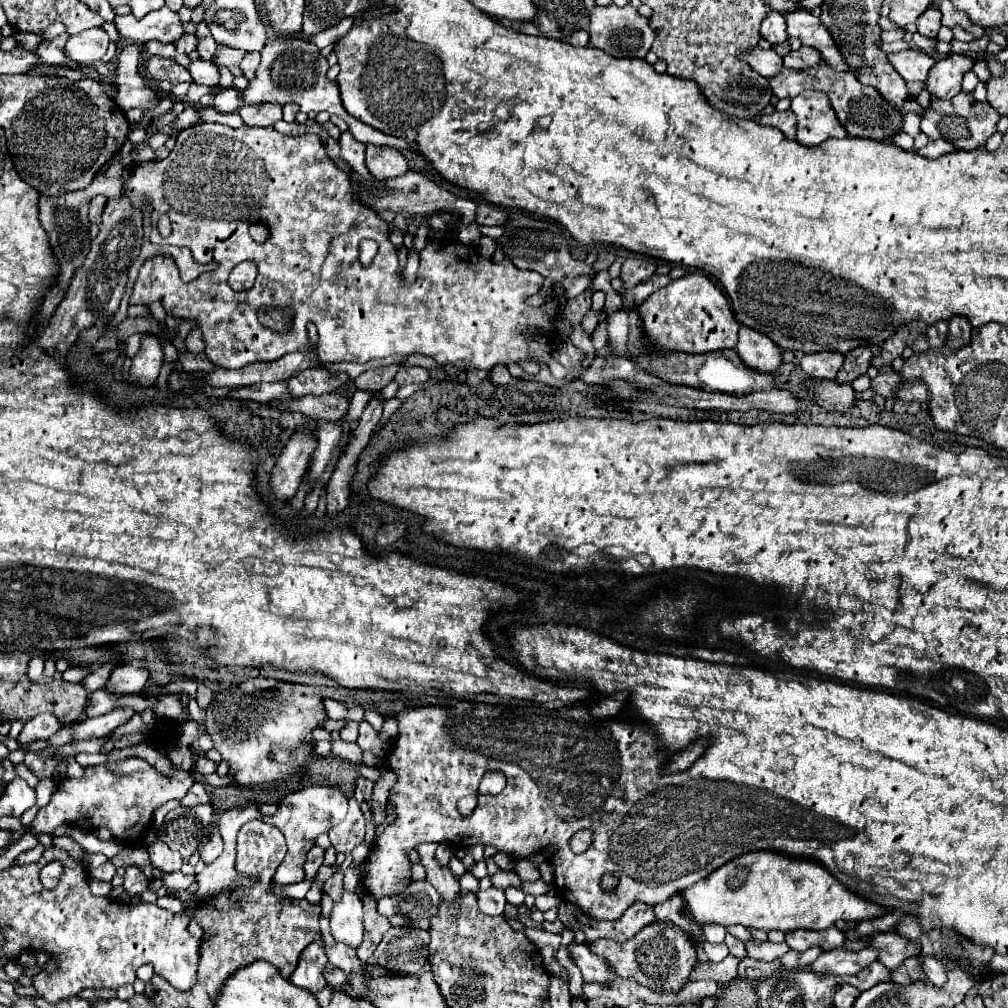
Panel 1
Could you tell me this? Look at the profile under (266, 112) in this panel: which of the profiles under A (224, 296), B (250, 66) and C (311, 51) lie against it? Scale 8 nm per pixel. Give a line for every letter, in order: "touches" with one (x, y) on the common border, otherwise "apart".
A: touches (258, 126)
B: apart
C: touches (263, 103)

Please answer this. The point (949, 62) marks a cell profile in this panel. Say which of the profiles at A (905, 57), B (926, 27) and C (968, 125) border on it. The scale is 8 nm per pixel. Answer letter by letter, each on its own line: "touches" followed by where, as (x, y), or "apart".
A: touches (930, 69)
B: apart
C: touches (946, 99)

